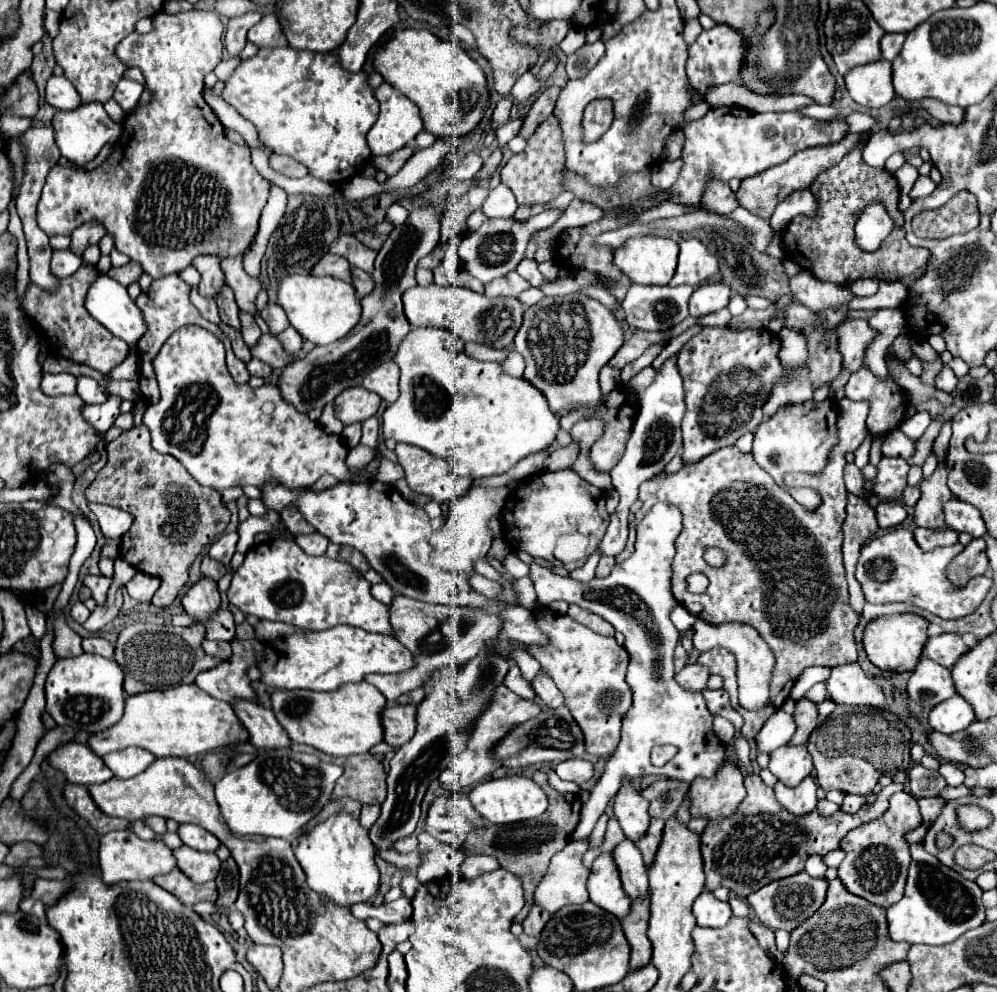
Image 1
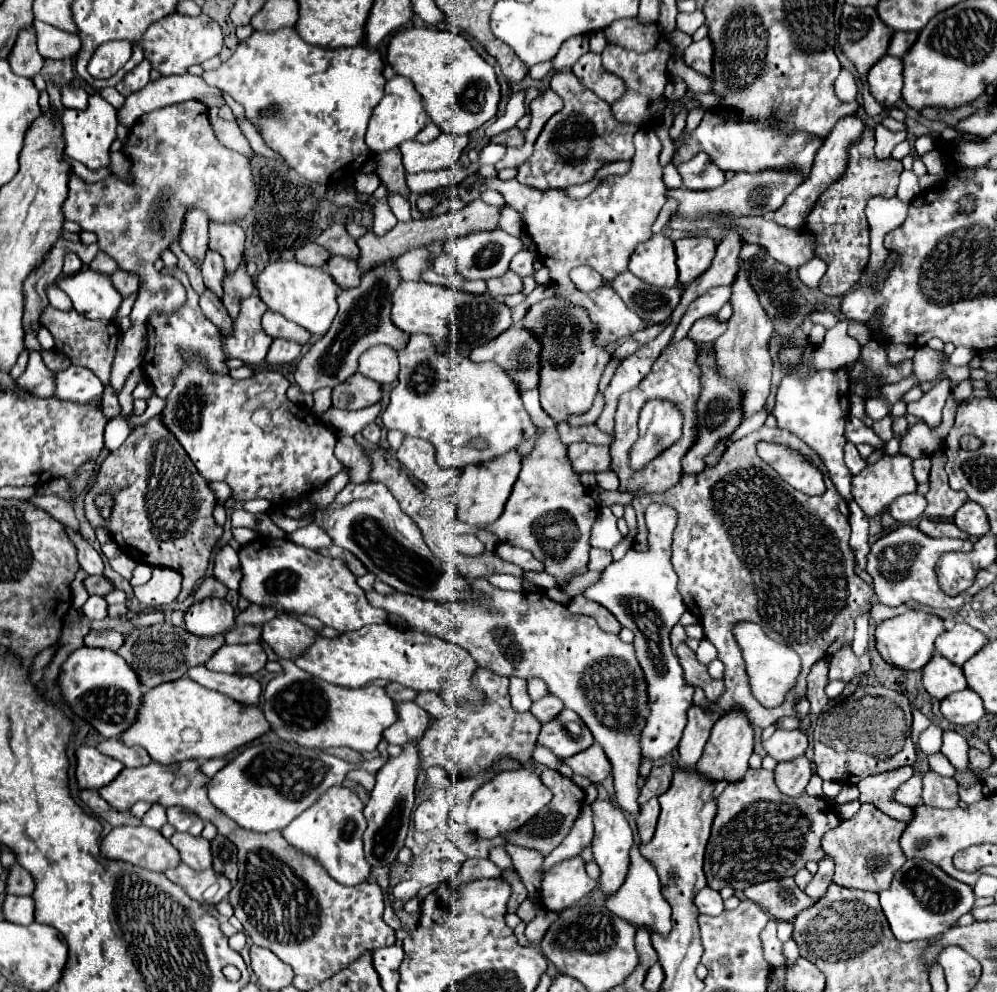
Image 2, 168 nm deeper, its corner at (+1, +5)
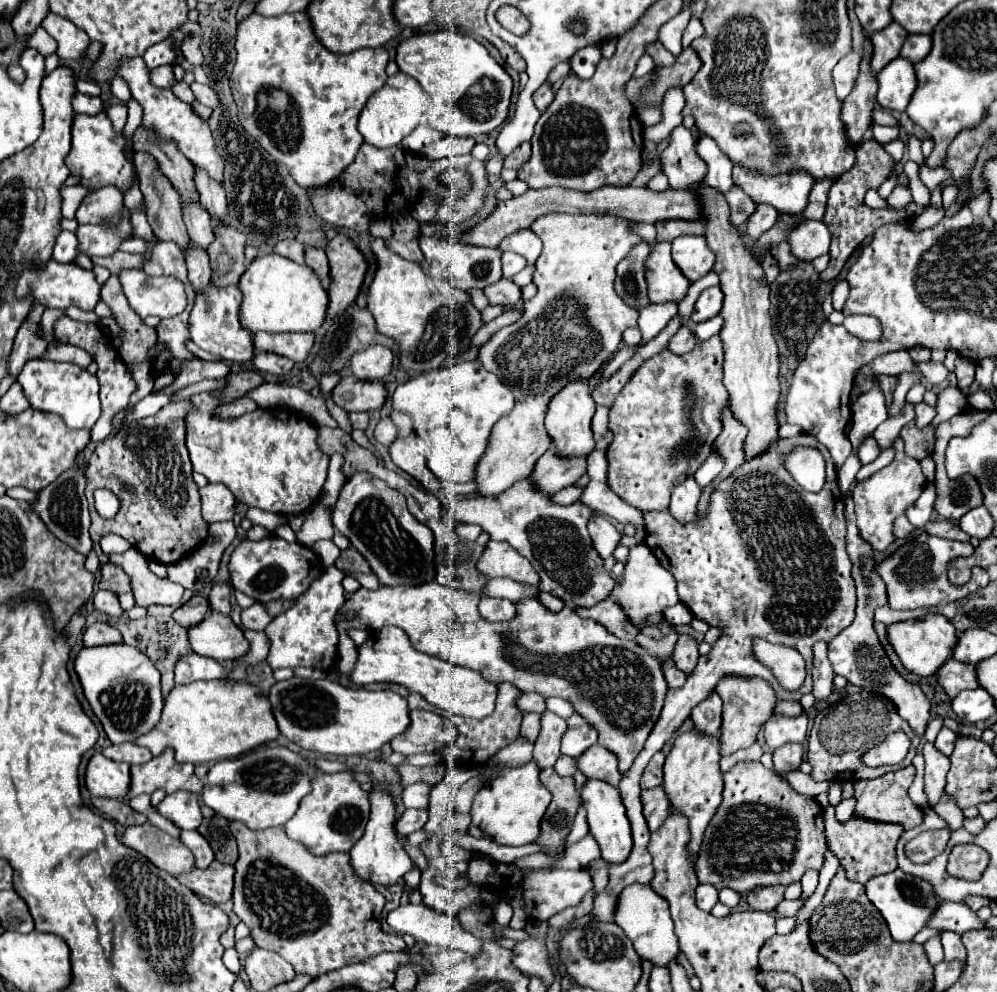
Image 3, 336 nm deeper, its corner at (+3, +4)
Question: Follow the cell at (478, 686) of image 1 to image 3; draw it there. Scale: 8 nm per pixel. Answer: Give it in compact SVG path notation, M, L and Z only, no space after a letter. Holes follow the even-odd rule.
M376 790L370 794L370 822L366 826L364 836L352 846L352 856L350 856L350 866L354 868L354 874L362 878L364 882L370 884L380 884L380 886L392 886L398 880L402 880L404 874L412 872L416 864L412 858L406 854L404 846L400 844L400 838L394 832L394 800L386 790Z

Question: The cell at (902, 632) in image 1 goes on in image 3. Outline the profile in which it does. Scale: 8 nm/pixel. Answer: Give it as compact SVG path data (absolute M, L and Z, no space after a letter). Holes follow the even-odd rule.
M926 614L922 620L908 620L888 626L888 640L910 672L918 676L932 676L938 672L938 666L942 666L942 662L954 654L958 636L956 628L942 614Z

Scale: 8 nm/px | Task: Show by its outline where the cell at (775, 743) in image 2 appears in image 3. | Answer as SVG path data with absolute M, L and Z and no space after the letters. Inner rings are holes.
M802 712L798 716L772 714L764 724L766 744L774 750L786 742L802 742L806 738L808 716Z

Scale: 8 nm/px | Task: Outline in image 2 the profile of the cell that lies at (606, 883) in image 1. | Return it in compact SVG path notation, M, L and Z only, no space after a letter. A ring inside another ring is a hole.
M594 801L592 803L592 809L594 809L594 827L596 827L596 833L594 833L594 839L592 839L592 851L594 851L594 861L598 863L602 875L598 879L598 887L600 891L610 897L612 893L616 893L622 883L624 883L624 877L628 873L628 849L632 847L634 839L632 839L632 829L624 817L624 813L620 811L620 807L612 801Z

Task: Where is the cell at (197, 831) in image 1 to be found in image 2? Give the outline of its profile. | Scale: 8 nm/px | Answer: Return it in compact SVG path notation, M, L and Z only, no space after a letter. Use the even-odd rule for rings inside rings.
M170 807L166 813L168 813L168 823L172 823L172 827L176 831L184 831L184 833L190 833L190 835L196 835L196 837L202 835L204 821L198 815L182 811L180 807Z

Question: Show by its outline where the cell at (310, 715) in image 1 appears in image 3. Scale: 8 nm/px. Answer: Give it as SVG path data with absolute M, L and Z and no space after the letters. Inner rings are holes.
M334 674L322 680L290 678L276 682L268 694L280 732L304 750L320 754L368 754L380 750L410 724L406 698L392 690L352 690L342 686Z

